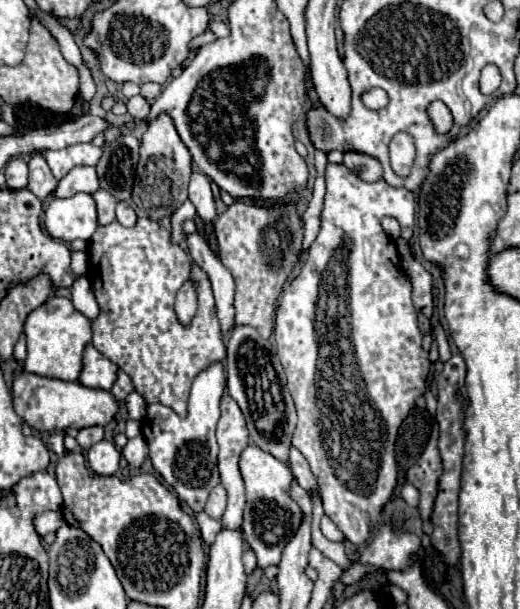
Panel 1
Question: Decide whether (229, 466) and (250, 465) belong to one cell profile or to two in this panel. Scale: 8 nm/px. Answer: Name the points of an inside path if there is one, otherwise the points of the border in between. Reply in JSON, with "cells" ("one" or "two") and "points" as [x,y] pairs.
{"cells":"two","points":[[241,529],[244,509],[246,506],[246,492],[243,477],[241,476],[239,462],[241,452],[243,452],[243,450],[250,443]]}

